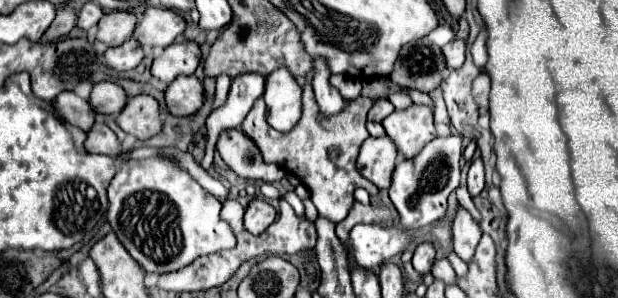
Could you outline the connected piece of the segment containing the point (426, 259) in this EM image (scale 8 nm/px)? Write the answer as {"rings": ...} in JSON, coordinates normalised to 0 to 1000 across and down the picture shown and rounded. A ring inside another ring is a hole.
{"rings":[[[683,812],[683,819],[676,819],[673,839],[670,839],[667,886],[670,886],[670,899],[673,899],[680,919],[689,919],[689,913],[696,913],[696,899],[699,899],[702,859],[706,859],[702,819],[699,819],[699,812]]]}

